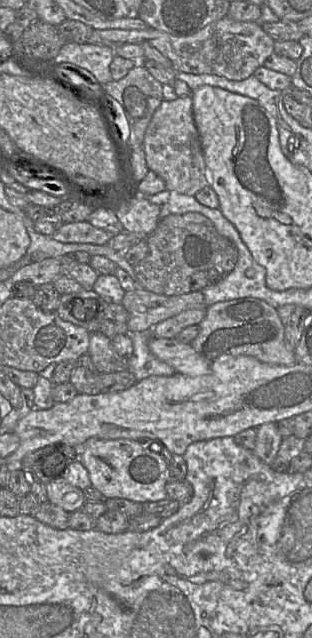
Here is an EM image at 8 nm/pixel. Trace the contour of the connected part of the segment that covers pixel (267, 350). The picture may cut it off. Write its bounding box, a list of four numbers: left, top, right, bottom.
[191,297,296,366]

